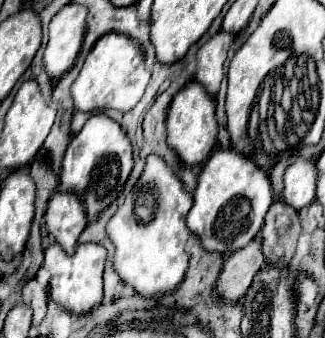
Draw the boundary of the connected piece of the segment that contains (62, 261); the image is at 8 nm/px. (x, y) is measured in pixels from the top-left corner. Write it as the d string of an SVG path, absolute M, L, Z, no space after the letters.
M58 243L50 245L44 251L44 267L50 271L50 295L52 299L66 307L72 313L88 313L92 307L100 305L102 301L102 273L106 263L106 249L98 243L82 243L76 247L74 255L66 255Z

